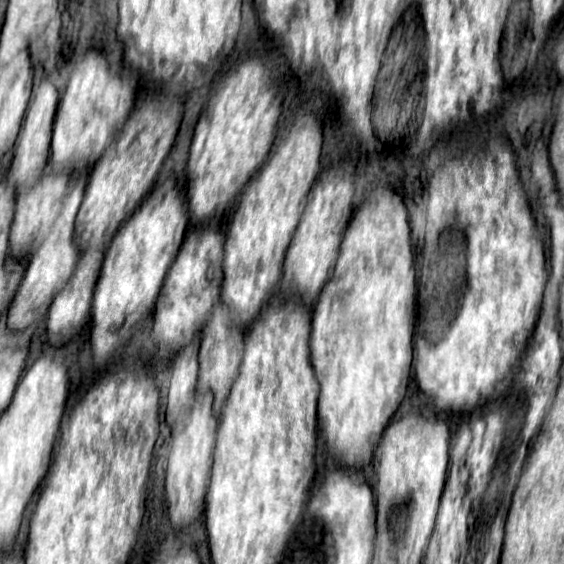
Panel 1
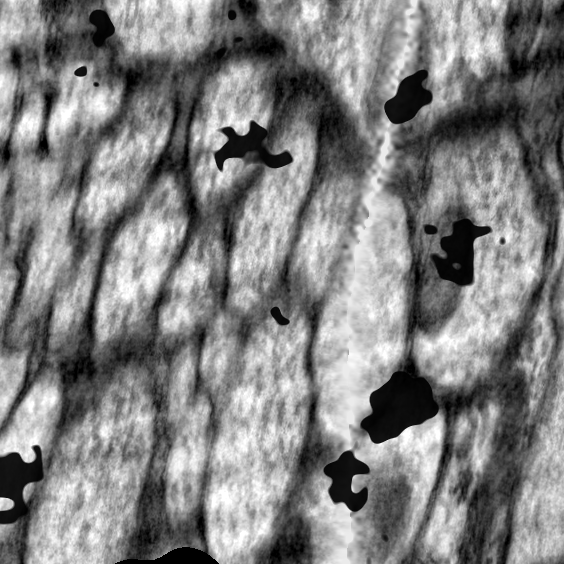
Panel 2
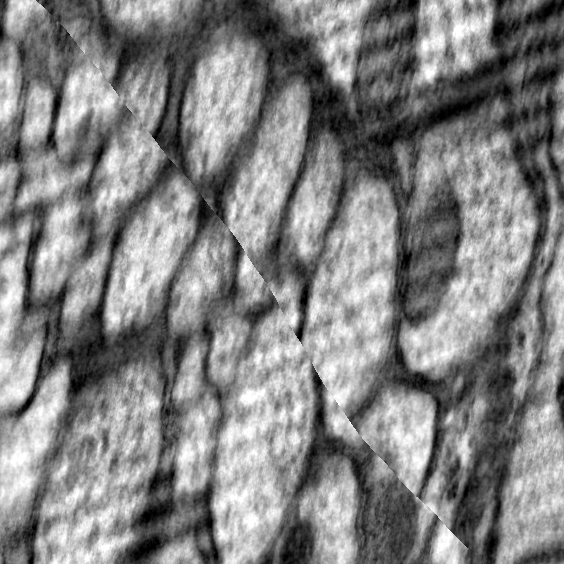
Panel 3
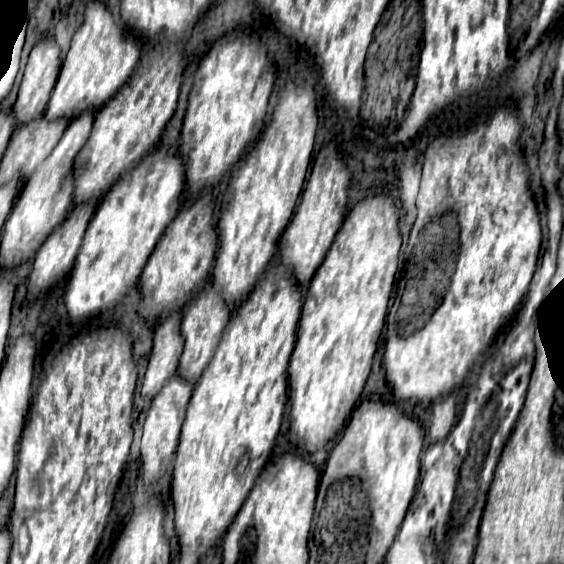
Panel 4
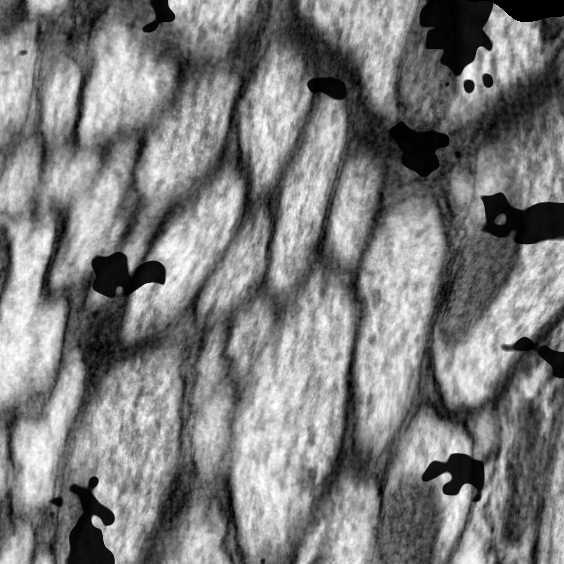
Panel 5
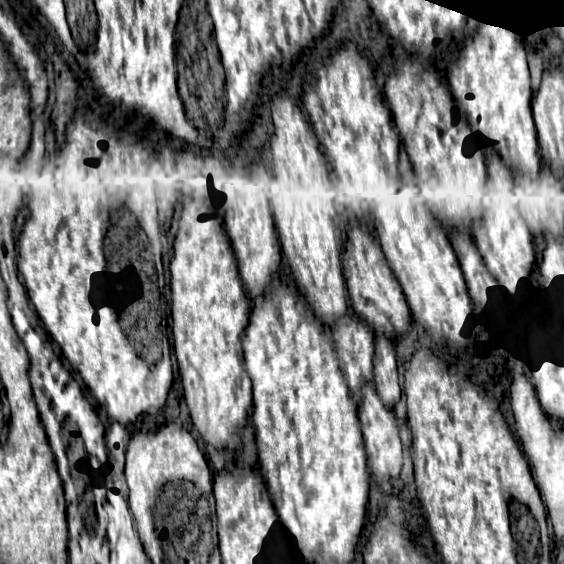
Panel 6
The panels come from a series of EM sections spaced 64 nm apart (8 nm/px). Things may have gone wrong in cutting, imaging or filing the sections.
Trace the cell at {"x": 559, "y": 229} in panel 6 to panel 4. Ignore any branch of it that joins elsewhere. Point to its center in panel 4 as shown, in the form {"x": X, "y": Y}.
{"x": 31, "y": 143}

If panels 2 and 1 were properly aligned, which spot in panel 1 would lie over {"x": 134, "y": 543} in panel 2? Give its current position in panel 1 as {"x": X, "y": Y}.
{"x": 136, "y": 533}

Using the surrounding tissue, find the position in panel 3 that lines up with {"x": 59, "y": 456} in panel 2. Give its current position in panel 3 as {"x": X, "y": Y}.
{"x": 69, "y": 459}

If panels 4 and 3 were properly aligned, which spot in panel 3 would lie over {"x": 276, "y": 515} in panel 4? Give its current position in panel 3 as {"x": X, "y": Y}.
{"x": 320, "y": 511}

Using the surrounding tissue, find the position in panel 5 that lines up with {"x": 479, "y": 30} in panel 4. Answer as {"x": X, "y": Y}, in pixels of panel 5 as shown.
{"x": 517, "y": 40}

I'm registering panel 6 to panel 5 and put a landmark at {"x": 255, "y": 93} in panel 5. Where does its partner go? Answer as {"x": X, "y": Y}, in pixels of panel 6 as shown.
{"x": 374, "y": 117}

